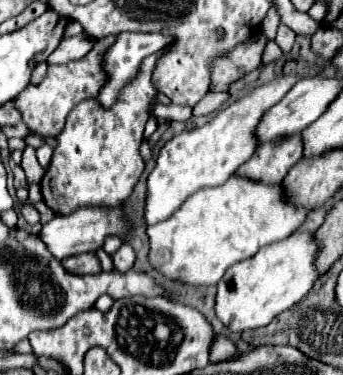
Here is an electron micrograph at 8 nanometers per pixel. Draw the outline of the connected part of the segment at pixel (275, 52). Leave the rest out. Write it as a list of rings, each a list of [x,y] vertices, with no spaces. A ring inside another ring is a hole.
[[[269,40],[267,46],[265,46],[265,52],[263,52],[263,64],[271,64],[271,62],[275,62],[277,58],[281,58],[281,54],[283,54],[283,52],[277,48],[275,40]]]

